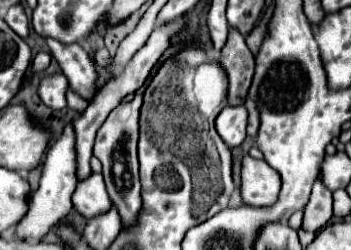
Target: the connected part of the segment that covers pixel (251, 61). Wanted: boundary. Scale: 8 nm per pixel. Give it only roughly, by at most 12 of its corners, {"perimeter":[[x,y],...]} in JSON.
{"perimeter":[[229,30],[221,66],[229,72],[229,104],[245,102],[255,56],[245,36]]}

